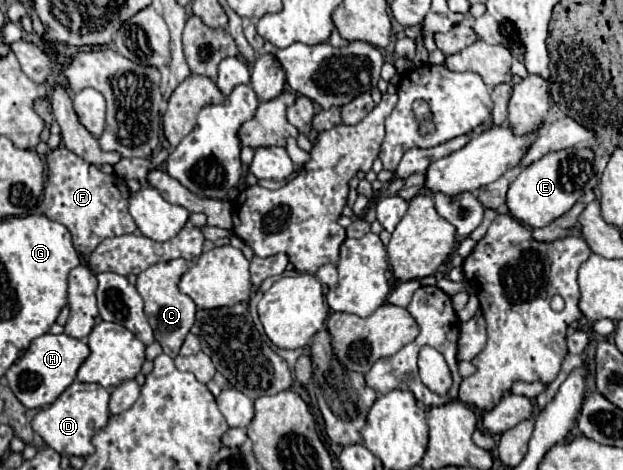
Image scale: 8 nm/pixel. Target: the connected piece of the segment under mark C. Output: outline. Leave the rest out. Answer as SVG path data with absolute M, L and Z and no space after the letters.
M176 258L176 260L170 260L170 262L152 264L144 272L140 272L138 280L136 280L136 290L144 300L144 310L146 310L148 322L154 330L156 342L162 344L164 354L168 354L170 358L178 356L180 346L182 346L186 334L190 332L190 328L194 324L194 314L196 314L196 306L194 306L192 298L178 290L180 276L186 270L188 270L188 262L184 258Z

